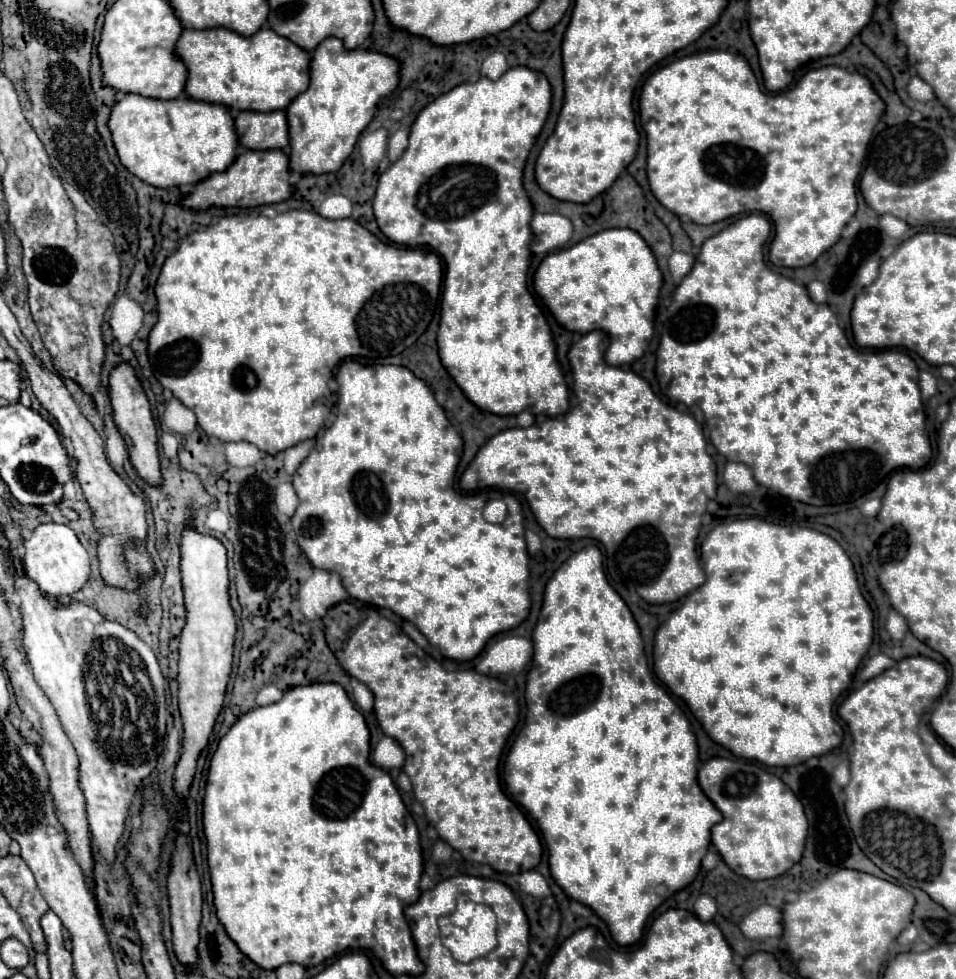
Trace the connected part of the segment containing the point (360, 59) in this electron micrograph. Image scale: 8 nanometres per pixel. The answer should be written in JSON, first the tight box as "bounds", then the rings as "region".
{"bounds":[288,36,400,174],"region":[[[330,36],[312,54],[310,86],[288,106],[290,168],[300,174],[336,172],[352,154],[362,130],[372,122],[376,104],[396,90],[400,60],[376,50],[346,50]]]}

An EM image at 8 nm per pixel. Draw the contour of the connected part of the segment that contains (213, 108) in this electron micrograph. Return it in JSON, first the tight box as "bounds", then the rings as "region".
{"bounds":[108,94,240,188],"region":[[[126,94],[112,108],[108,124],[122,164],[134,176],[158,188],[198,184],[214,172],[224,172],[236,158],[240,146],[228,106],[188,96],[160,100]]]}

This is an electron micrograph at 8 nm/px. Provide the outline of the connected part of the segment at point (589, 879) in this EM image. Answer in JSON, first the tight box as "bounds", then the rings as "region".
{"bounds":[504,546,722,946],"region":[[[588,546],[572,554],[550,578],[544,590],[544,604],[532,634],[532,642],[534,642],[534,660],[526,678],[528,714],[526,714],[524,728],[520,730],[518,738],[514,740],[506,756],[504,780],[512,798],[538,822],[538,828],[542,830],[544,842],[550,852],[548,862],[550,862],[550,872],[554,880],[564,888],[564,892],[572,900],[578,900],[590,906],[602,920],[606,920],[612,938],[620,946],[630,946],[642,938],[648,916],[674,892],[686,888],[696,878],[696,874],[700,872],[700,862],[710,848],[710,830],[714,824],[722,820],[722,812],[708,800],[708,796],[704,796],[698,784],[698,770],[696,770],[698,742],[696,742],[696,734],[692,732],[692,724],[686,718],[686,714],[680,710],[676,700],[670,696],[670,692],[664,686],[660,686],[654,674],[650,672],[640,628],[630,608],[622,600],[622,596],[608,584],[608,578],[602,568],[602,552],[598,546]]]}

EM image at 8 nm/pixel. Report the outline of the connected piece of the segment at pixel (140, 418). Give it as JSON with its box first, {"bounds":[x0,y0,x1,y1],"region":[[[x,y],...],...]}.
{"bounds":[108,362,160,484],"region":[[[128,362],[118,364],[108,378],[108,396],[112,402],[112,416],[114,422],[128,446],[130,460],[138,474],[148,482],[148,484],[160,484],[160,462],[158,462],[158,438],[156,438],[156,424],[152,418],[150,402],[146,398],[146,392],[142,388],[140,378],[136,376],[134,368]]]}

